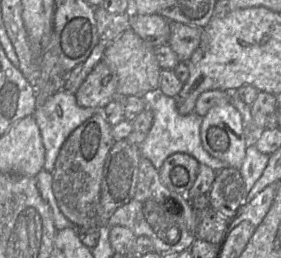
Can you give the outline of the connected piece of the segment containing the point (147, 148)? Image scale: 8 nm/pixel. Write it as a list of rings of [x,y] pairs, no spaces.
[[[157,92],[145,97],[147,108],[153,113],[153,124],[140,147],[140,153],[150,160],[156,169],[159,170],[164,161],[175,153],[188,154],[200,164],[205,164],[215,171],[229,167],[225,162],[213,157],[203,148],[200,134],[203,117],[195,111],[188,115],[181,115],[177,110],[175,98],[163,93]]]

